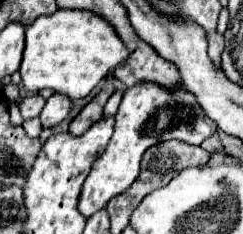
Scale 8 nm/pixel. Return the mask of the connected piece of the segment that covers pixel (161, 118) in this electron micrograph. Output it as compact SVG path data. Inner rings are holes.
M143 80L143 84L127 88L115 114L115 132L105 152L95 160L83 184L79 196L81 214L89 218L91 214L107 206L107 202L113 196L125 192L135 182L139 174L141 156L149 146L171 138L183 140L187 144L201 144L215 130L217 130L215 122L203 116L203 108L199 108L199 102L195 100L195 96L191 96L191 92L187 92L187 88L183 88L183 84L173 90L173 88L159 88L159 84L147 84Z

